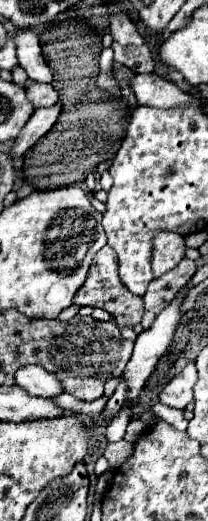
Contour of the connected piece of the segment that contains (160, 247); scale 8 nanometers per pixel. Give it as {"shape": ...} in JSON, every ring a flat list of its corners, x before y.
{"shape":[[157,232,151,250,151,266,155,278,163,276,169,268,175,268,183,258,183,252,185,252,183,236,175,232]]}

